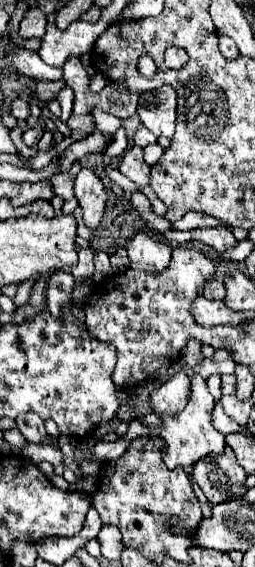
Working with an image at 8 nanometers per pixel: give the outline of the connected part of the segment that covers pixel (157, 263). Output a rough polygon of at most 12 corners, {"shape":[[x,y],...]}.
{"shape":[[147,230],[127,240],[131,268],[159,272],[171,260],[171,246]]}

